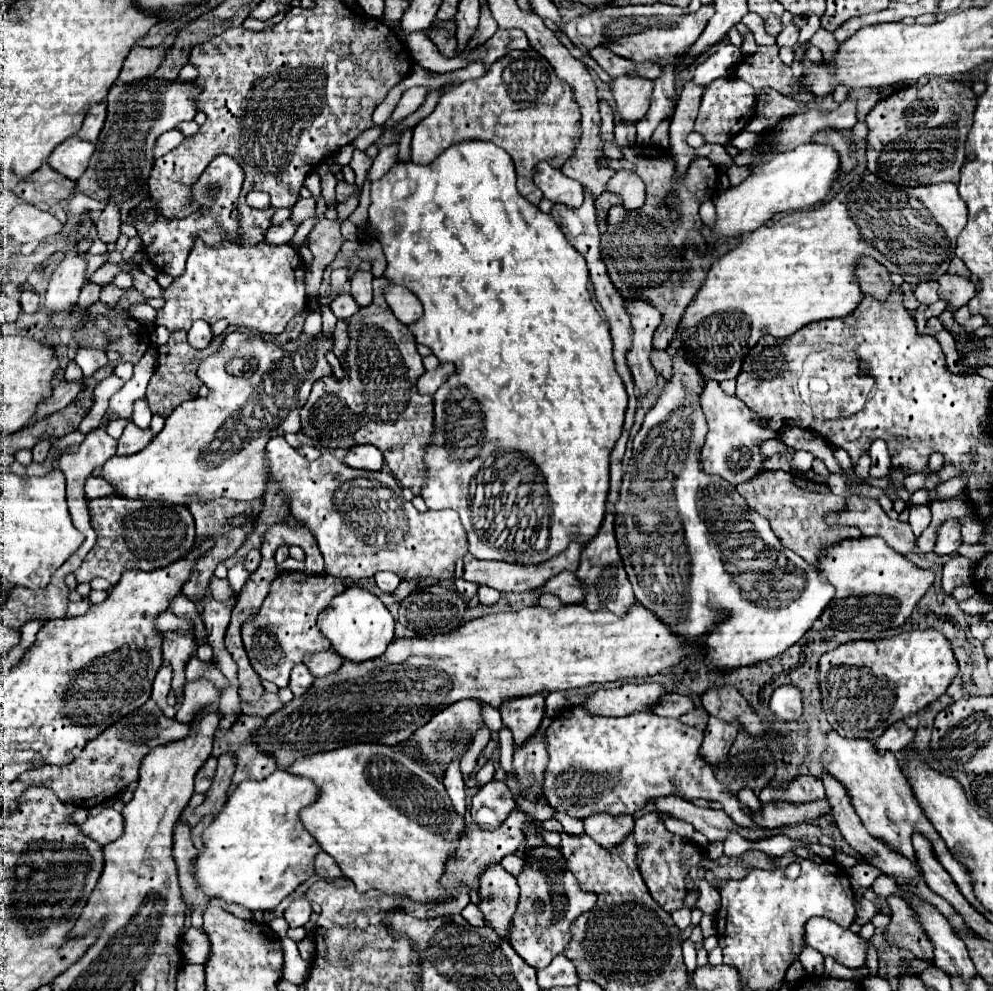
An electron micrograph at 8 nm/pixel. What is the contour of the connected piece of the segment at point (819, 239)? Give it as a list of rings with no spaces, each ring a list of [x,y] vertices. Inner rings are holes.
[[[875,175],[855,179],[819,209],[795,211],[773,225],[761,225],[711,265],[695,299],[685,307],[677,331],[685,357],[691,359],[691,363],[695,361],[705,381],[713,379],[721,383],[725,379],[735,379],[745,355],[763,335],[769,333],[783,339],[797,333],[807,323],[849,315],[861,299],[861,289],[855,285],[855,263],[859,263],[863,255],[871,255],[911,285],[931,281],[947,271],[949,261],[955,257],[957,235],[965,225],[967,205],[961,201],[957,185],[953,183],[895,187]]]

